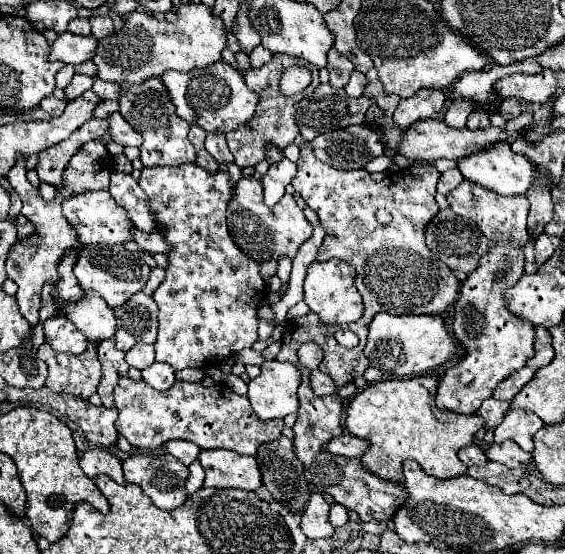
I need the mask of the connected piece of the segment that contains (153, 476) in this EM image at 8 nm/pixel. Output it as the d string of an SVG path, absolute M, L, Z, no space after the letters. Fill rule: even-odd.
M168 452L164 456L130 454L122 466L126 482L142 486L144 494L162 510L174 510L188 498L184 490L188 468Z

